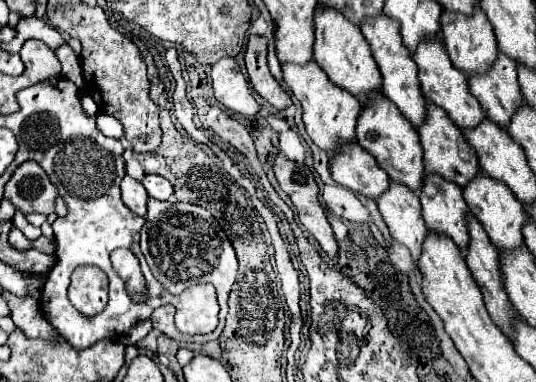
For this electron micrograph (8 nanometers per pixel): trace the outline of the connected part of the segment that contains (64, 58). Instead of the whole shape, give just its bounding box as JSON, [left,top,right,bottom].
[54,44,86,89]

